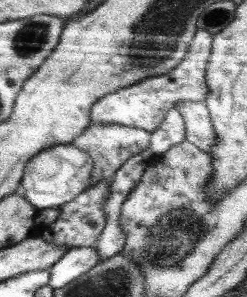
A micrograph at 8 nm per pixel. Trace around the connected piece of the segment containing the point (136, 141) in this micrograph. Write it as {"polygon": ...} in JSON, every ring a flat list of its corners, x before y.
{"polygon":[[89,124,84,133,73,143,88,153,90,159,93,159,96,165,93,167,92,181,93,186,96,182,110,180,114,172,130,157,142,153,150,145,151,132,137,128,128,127,122,124]]}

